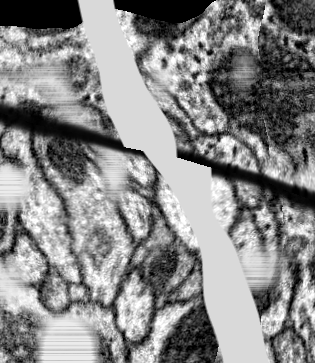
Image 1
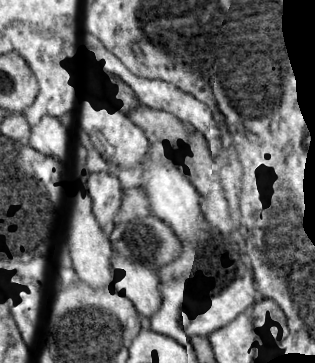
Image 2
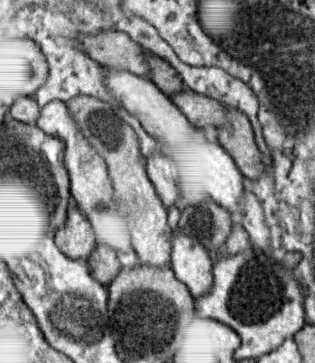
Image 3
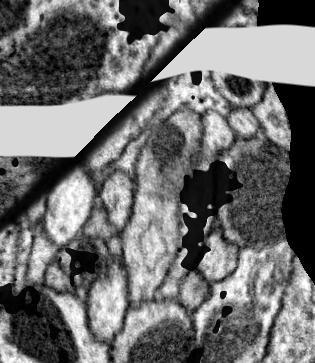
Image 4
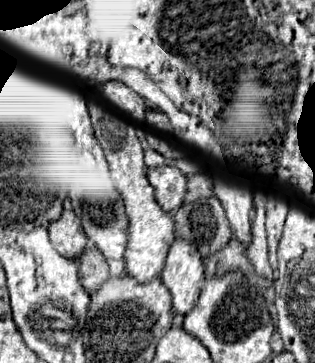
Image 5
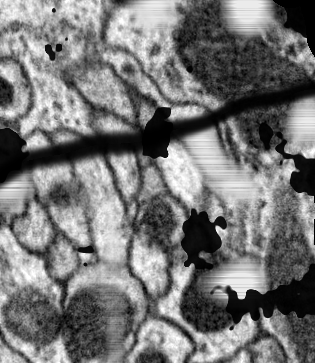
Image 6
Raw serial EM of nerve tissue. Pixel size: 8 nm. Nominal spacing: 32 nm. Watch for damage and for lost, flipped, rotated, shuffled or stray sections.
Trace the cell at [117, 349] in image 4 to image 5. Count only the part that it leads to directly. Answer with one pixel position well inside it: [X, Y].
[124, 322]

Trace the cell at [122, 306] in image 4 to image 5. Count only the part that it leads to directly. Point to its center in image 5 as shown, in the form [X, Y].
[182, 268]

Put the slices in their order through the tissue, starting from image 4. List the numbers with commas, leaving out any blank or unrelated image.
4, 1, 3, 6, 2, 5

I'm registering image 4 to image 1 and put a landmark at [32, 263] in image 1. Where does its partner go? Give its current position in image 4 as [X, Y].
[211, 262]

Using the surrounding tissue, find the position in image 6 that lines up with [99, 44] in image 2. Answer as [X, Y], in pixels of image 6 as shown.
[137, 65]

